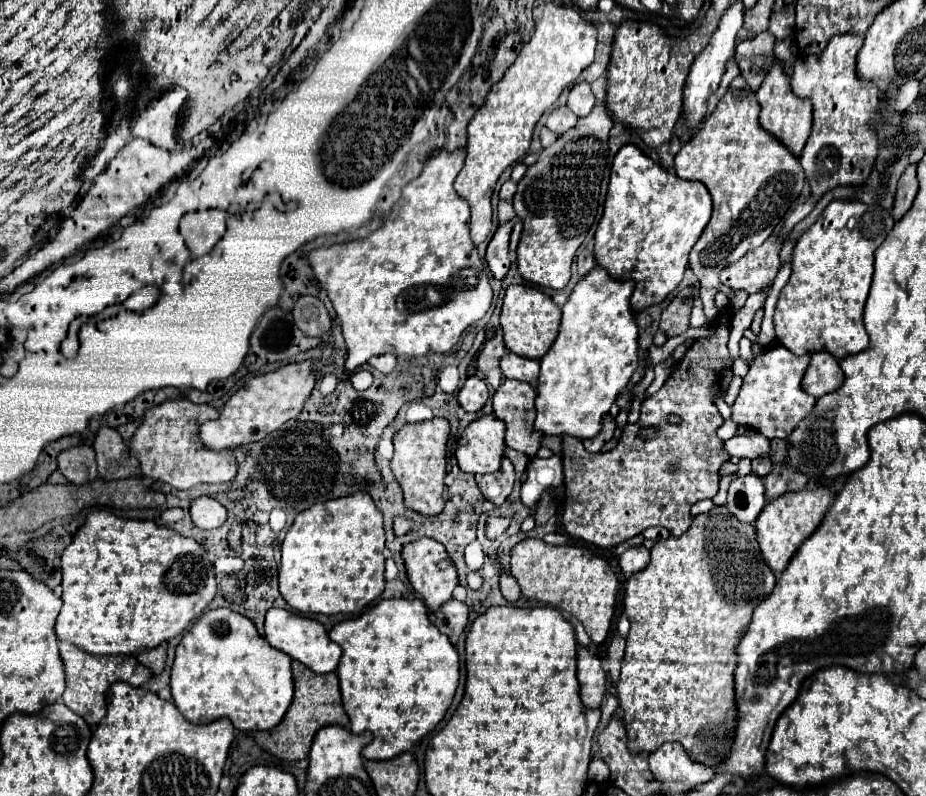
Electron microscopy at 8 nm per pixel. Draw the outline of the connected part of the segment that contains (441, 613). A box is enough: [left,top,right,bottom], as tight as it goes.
[429,600,469,644]

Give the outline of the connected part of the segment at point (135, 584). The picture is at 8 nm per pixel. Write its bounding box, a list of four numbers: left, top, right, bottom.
[57,511,215,654]

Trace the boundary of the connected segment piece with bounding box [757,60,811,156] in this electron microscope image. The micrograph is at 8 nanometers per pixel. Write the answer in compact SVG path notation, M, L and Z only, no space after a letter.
M775 60L773 66L769 68L769 72L763 78L763 84L757 90L757 100L761 104L761 126L763 130L771 130L773 136L777 136L795 156L801 154L809 134L811 134L811 102L807 102L807 98L799 98L789 84L789 76L783 70L781 62Z

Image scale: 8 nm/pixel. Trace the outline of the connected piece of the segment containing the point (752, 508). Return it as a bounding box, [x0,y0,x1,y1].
[727,474,767,522]

